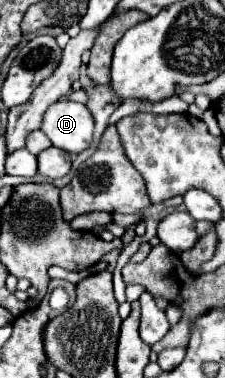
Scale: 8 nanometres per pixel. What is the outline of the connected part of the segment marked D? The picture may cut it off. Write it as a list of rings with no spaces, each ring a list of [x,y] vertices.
[[[59,99],[45,111],[41,131],[55,147],[67,153],[81,153],[93,139],[93,117],[83,103]]]

